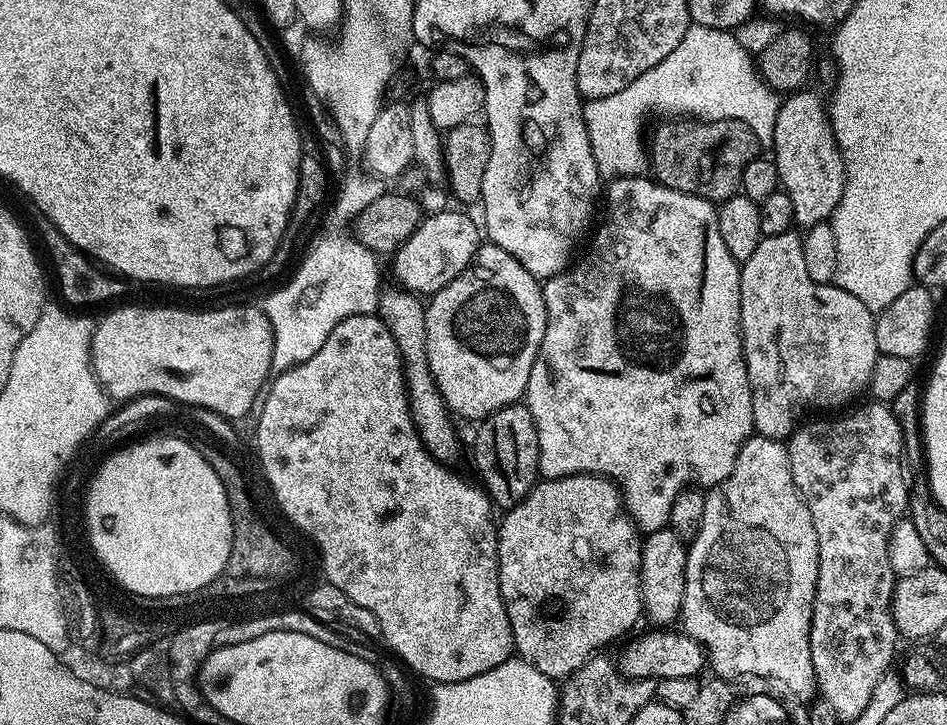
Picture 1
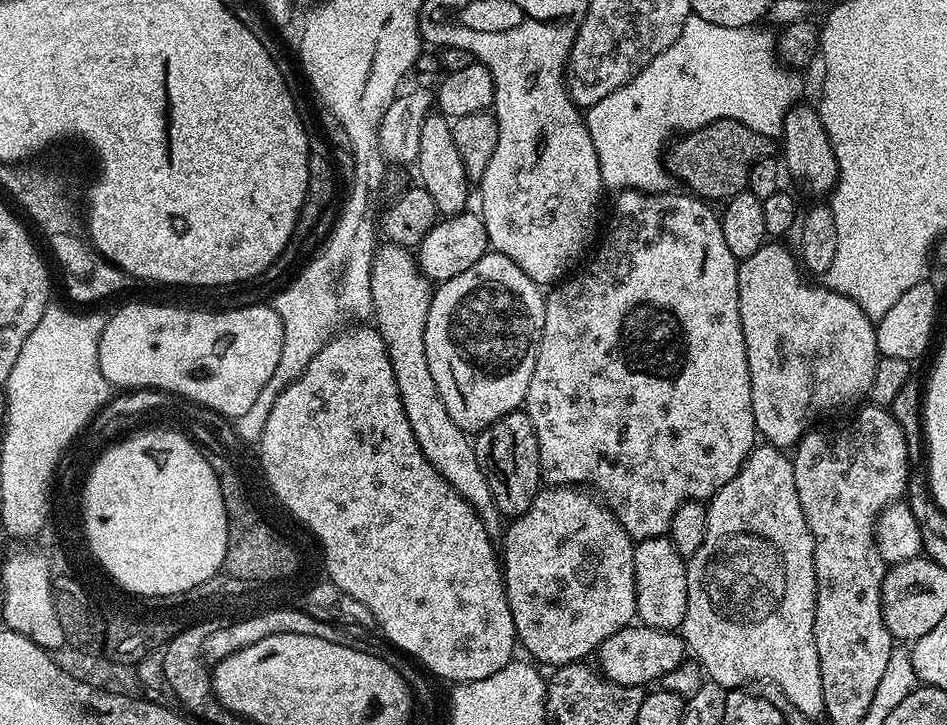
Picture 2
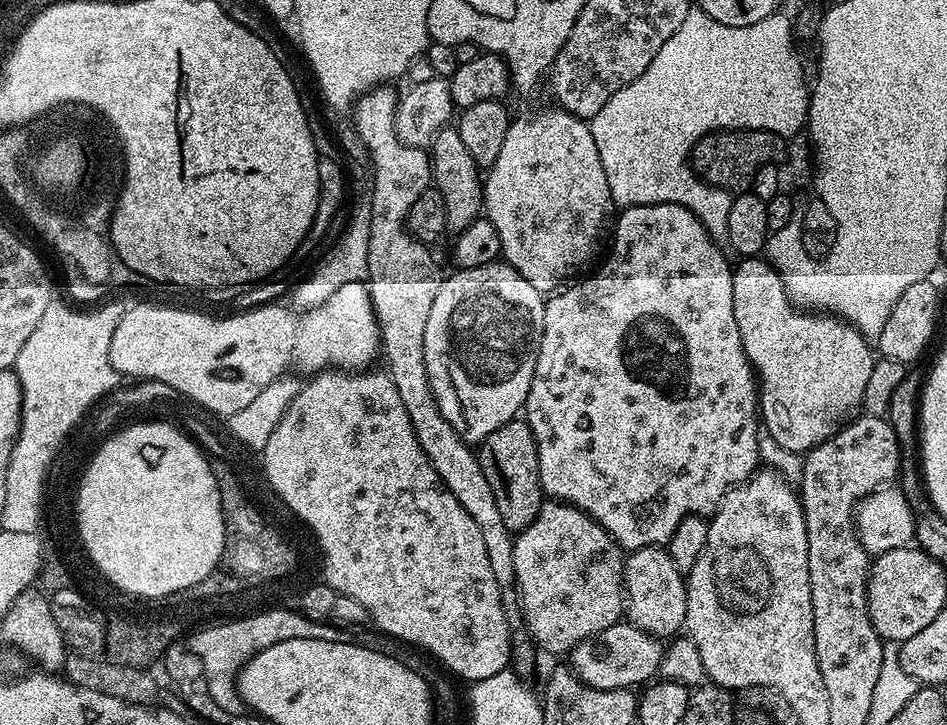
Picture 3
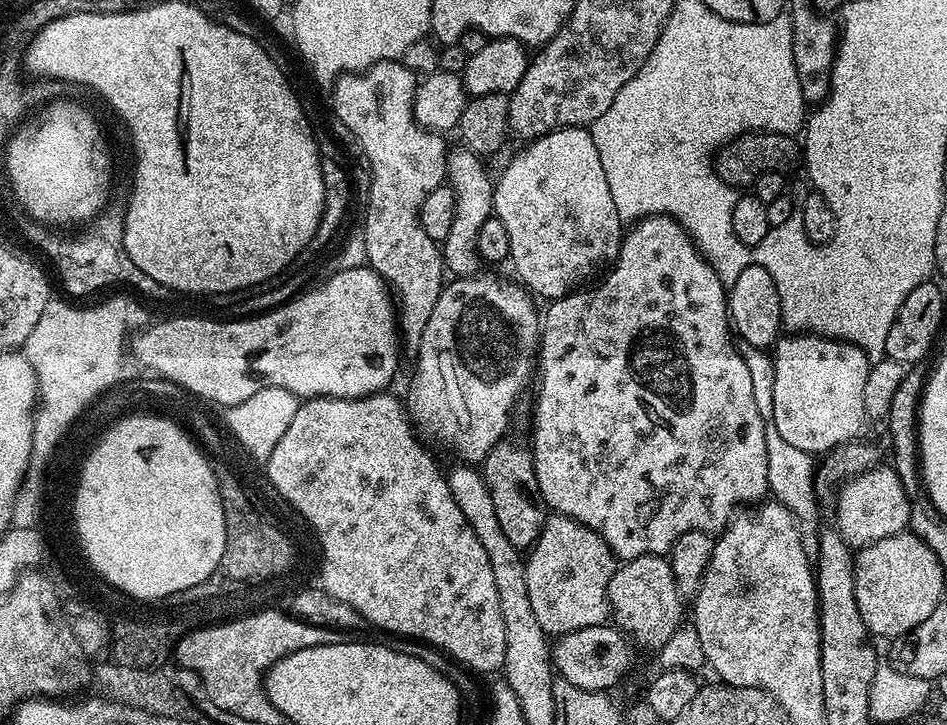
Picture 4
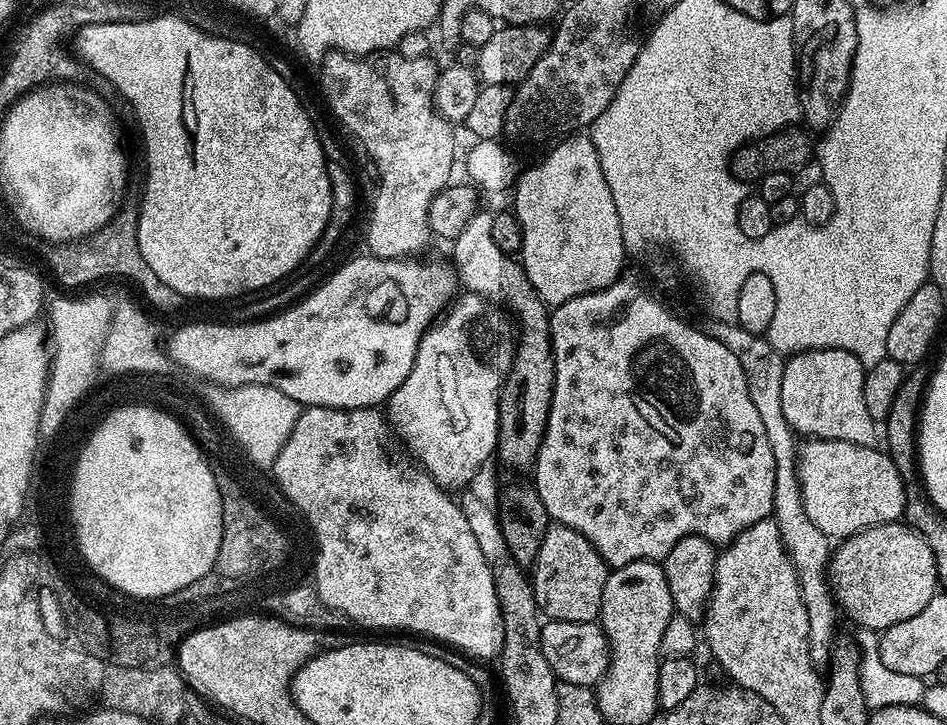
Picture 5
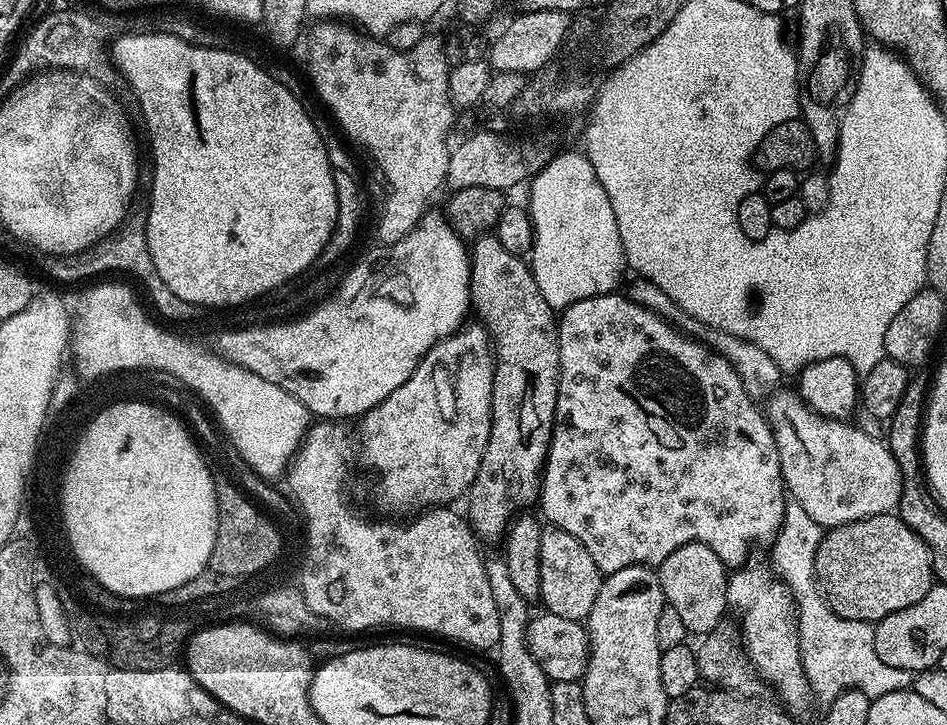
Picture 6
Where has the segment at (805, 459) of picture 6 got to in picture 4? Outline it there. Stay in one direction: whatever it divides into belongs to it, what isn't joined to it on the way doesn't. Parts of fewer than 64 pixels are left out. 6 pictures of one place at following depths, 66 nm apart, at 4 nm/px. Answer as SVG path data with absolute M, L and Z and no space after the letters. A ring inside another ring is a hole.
M877 466L869 470L869 472L862 472L860 475L851 477L851 479L839 489L841 492L840 497L836 500L836 521L834 521L834 527L836 531L840 533L840 537L853 549L859 550L868 544L878 542L882 538L897 536L900 532L905 531L905 529L909 527L912 519L910 498L902 486L900 476L896 473L895 467L887 467L888 468Z

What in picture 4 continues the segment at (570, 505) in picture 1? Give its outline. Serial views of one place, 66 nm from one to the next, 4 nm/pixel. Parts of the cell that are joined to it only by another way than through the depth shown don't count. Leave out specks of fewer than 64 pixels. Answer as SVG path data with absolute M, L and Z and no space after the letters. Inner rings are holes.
M549 515L535 544L527 549L524 561L526 591L530 594L530 607L534 610L534 618L538 618L538 626L542 626L549 637L555 638L565 632L586 630L586 626L605 623L610 616L608 587L617 567L616 555L597 532L569 516Z

